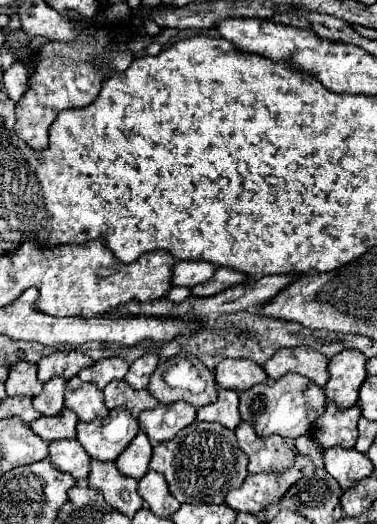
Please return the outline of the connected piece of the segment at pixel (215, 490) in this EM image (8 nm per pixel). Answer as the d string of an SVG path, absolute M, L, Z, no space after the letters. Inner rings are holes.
M193 421L183 427L171 441L163 441L153 449L153 457L149 467L161 473L167 483L171 495L179 503L189 505L213 505L223 503L231 489L241 487L247 473L247 457L237 445L235 431L225 429L219 423L201 423Z

